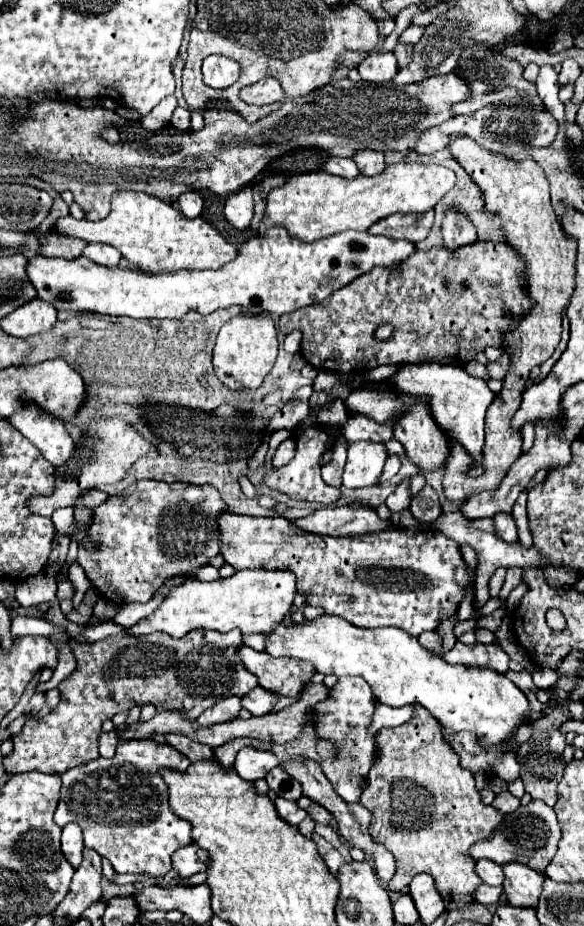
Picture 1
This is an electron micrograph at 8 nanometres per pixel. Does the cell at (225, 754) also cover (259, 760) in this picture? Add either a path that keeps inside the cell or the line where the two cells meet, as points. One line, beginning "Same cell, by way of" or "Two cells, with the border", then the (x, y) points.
Two cells, with the border (233, 768), (235, 758), (242, 749), (254, 748), (260, 751), (272, 750)

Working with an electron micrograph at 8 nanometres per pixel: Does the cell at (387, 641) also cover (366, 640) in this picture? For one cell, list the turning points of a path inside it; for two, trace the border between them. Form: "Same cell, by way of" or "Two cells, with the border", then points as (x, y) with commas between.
Same cell, by way of (377, 649)

